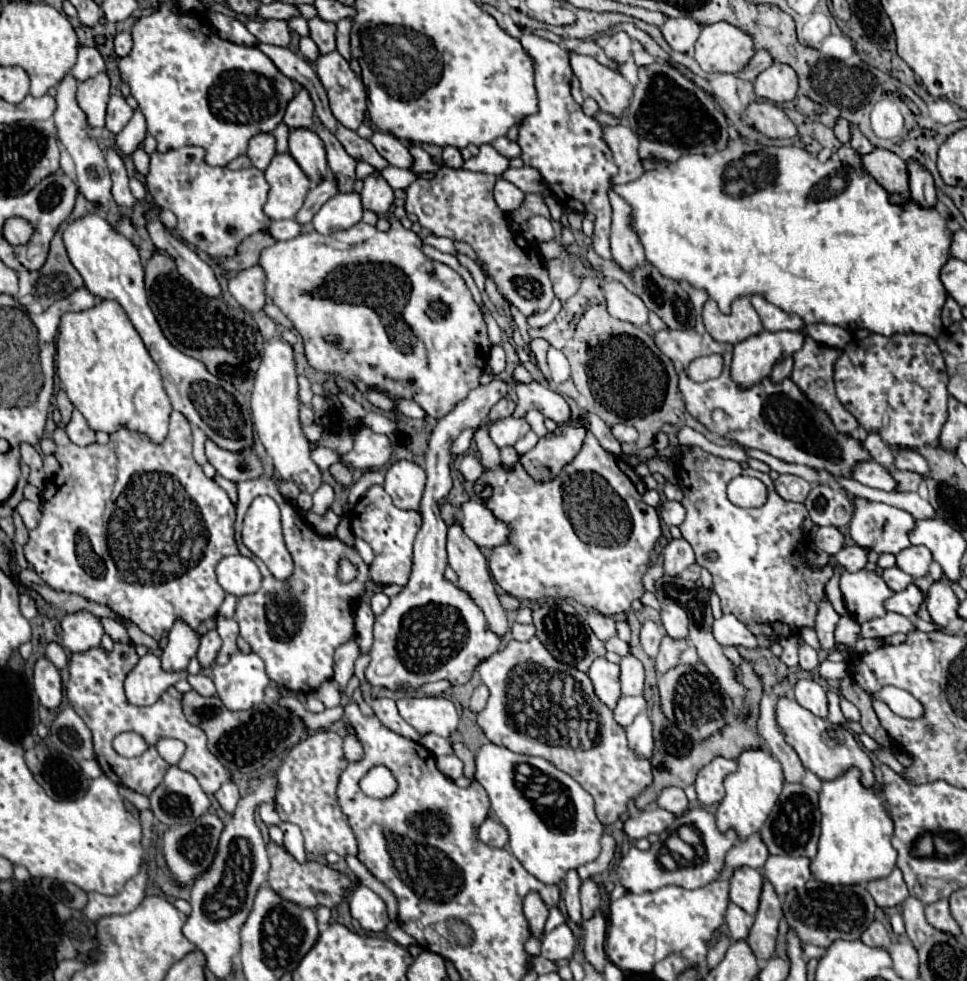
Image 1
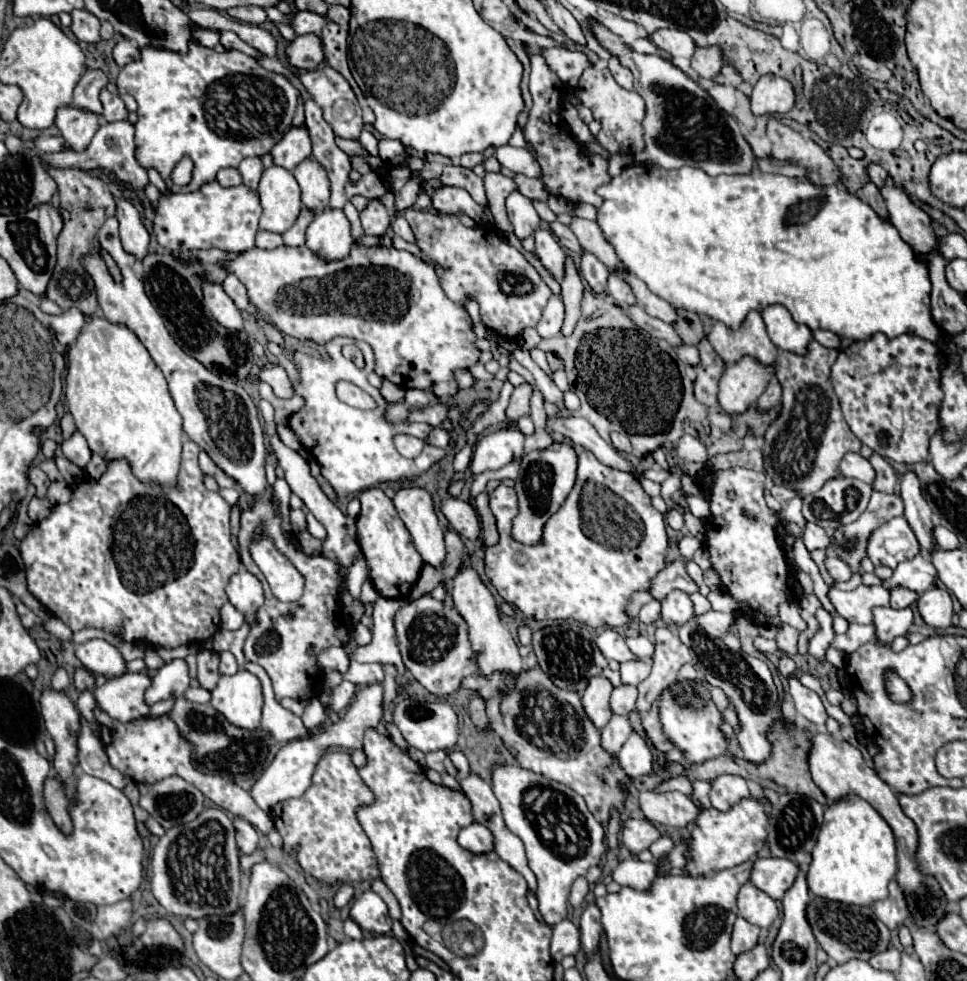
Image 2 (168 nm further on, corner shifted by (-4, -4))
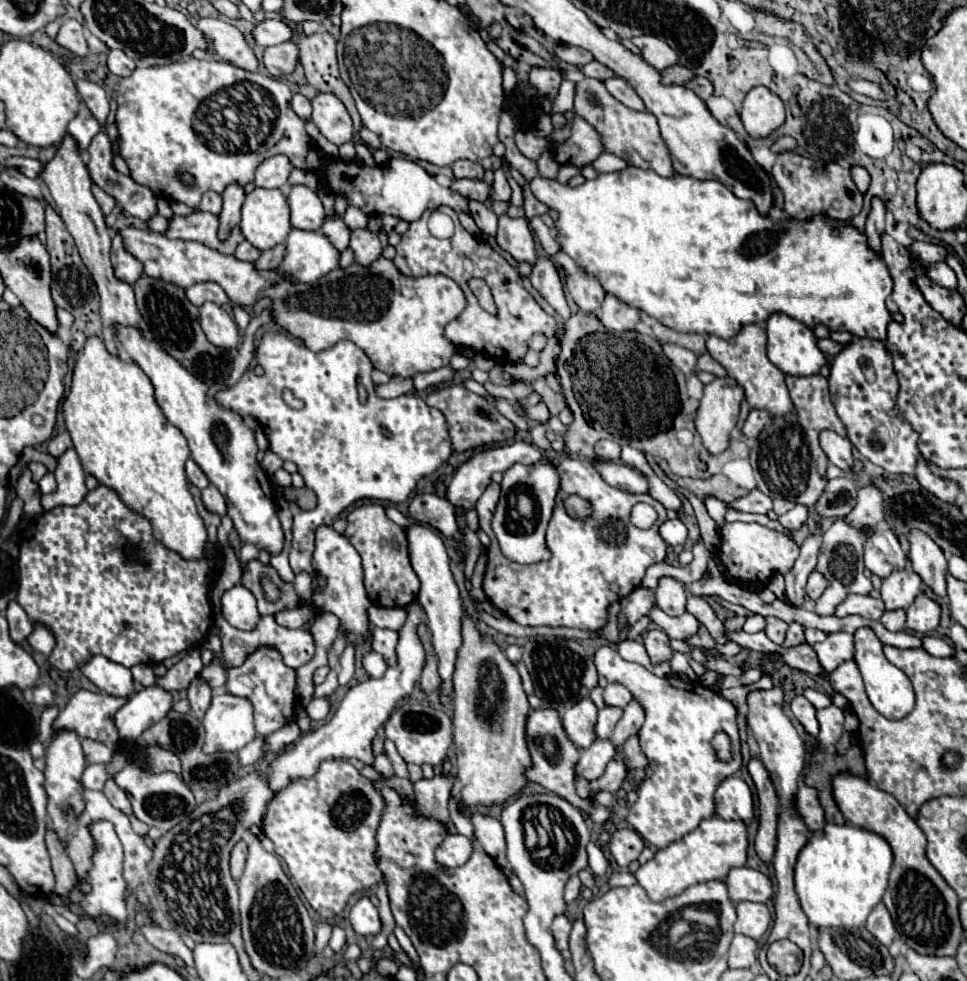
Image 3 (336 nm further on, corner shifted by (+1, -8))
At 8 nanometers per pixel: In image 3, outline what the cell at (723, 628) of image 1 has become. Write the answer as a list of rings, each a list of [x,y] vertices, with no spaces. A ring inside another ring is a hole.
[[[653,608],[649,612],[649,618],[659,628],[663,628],[669,638],[677,638],[677,640],[687,640],[687,638],[695,636],[699,626],[701,626],[701,622],[697,618],[693,618],[693,614],[689,614],[689,612],[673,618],[673,616],[667,616],[665,612],[661,612],[659,608]]]

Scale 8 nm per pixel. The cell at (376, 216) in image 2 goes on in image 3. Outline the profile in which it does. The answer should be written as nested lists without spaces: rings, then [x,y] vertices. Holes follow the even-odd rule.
[[[357,228],[351,232],[351,244],[349,244],[357,258],[355,262],[357,264],[363,264],[363,266],[369,266],[373,260],[377,260],[381,256],[381,242],[379,242],[379,236],[369,232],[367,228]]]

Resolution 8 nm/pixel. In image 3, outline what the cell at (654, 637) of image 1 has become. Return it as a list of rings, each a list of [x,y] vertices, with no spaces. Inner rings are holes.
[[[613,682],[605,688],[605,704],[609,706],[619,706],[625,708],[629,704],[629,700],[633,698],[633,694],[629,694],[629,690],[625,690],[625,686],[621,686],[621,682]]]

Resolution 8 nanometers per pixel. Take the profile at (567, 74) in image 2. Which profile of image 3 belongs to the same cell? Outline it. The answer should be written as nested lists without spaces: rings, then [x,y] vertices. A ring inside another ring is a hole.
[[[531,68],[529,72],[529,84],[533,84],[545,98],[553,100],[557,90],[559,90],[559,84],[563,82],[563,74],[557,70],[557,68]]]

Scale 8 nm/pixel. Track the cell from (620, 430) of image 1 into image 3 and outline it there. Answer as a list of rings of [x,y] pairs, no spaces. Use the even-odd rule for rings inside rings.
[[[601,440],[595,444],[595,452],[601,460],[611,460],[611,462],[617,462],[619,456],[621,456],[621,446],[613,440]]]

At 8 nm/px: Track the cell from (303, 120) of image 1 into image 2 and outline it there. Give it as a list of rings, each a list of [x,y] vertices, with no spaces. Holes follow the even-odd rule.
[[[290,128],[284,138],[270,150],[272,160],[276,166],[282,166],[286,170],[294,170],[300,162],[310,158],[310,136],[306,134],[306,128]]]

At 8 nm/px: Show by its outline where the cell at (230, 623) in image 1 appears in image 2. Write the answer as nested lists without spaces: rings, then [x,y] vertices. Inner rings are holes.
[[[220,652],[220,674],[236,674],[238,672],[238,664],[232,652]]]

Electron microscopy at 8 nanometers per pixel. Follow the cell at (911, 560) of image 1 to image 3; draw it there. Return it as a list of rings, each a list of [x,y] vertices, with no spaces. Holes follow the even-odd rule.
[[[897,570],[893,574],[889,574],[883,580],[881,586],[881,598],[885,602],[887,610],[895,610],[895,608],[907,608],[915,596],[921,592],[921,576],[909,570]]]

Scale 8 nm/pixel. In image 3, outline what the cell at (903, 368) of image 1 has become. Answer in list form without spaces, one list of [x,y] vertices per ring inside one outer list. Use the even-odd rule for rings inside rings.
[[[853,338],[831,364],[829,394],[837,416],[847,428],[847,438],[861,456],[887,472],[913,474],[919,456],[917,430],[913,430],[901,414],[889,414],[889,410],[895,410],[897,404],[897,372],[893,370],[893,358],[889,358],[889,350],[883,340]]]

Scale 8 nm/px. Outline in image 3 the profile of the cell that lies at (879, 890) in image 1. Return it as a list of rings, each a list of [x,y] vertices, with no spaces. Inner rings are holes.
[[[879,902],[875,906],[875,910],[869,914],[865,928],[885,946],[889,946],[895,938],[897,938],[897,928],[889,916],[889,912],[885,910],[885,904]]]

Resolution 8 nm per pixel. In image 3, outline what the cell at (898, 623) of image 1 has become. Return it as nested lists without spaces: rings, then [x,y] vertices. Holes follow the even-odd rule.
[[[835,632],[827,634],[825,642],[813,644],[821,666],[827,672],[833,672],[841,662],[853,660],[853,634],[849,632]]]

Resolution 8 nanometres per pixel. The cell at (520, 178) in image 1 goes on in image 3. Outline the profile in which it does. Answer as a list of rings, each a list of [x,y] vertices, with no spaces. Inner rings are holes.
[[[455,180],[453,190],[457,190],[459,194],[463,194],[465,198],[473,198],[473,200],[481,200],[487,202],[491,198],[491,186],[485,180]]]

